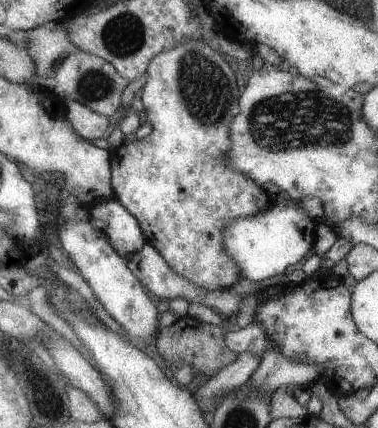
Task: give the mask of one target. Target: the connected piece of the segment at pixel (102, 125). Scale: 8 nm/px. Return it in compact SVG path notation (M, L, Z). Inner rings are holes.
M67 98L67 121L74 125L74 130L79 137L96 139L104 135L110 121L102 115L93 113L88 107Z

